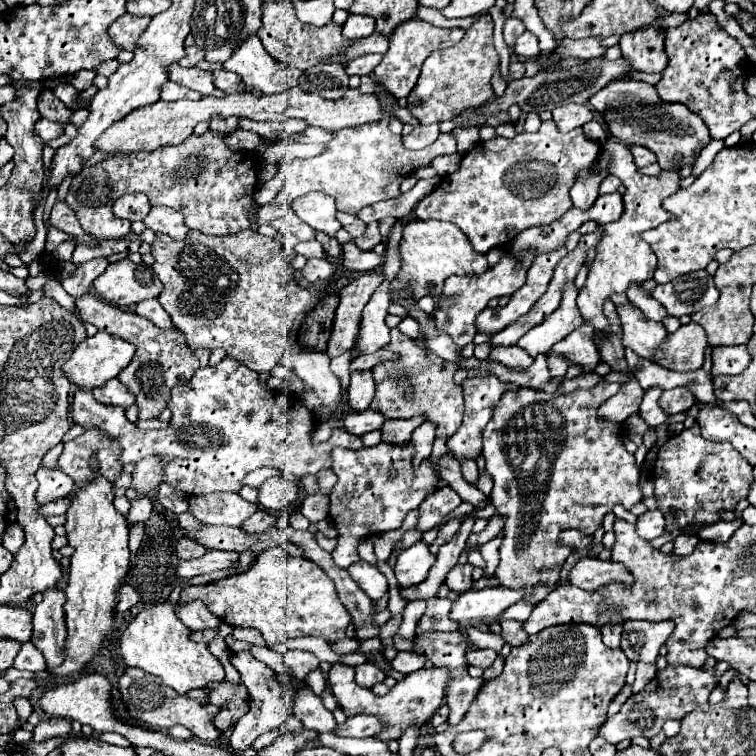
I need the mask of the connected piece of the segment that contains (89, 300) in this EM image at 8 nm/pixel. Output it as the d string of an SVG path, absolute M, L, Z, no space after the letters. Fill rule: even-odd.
M86 295L76 301L76 307L84 321L96 325L98 329L108 331L110 335L124 337L126 341L136 345L136 353L126 369L120 371L118 379L128 387L128 391L136 397L136 405L140 409L138 419L156 419L170 401L172 389L184 381L190 381L196 373L196 369L208 365L210 351L208 349L190 349L184 341L184 335L178 329L158 329L152 325L152 321L136 315L126 313L120 307L108 305L106 301L96 299L94 295Z

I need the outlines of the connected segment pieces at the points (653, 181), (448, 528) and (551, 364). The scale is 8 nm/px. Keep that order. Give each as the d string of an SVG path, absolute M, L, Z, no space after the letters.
M610 137L604 143L604 151L610 157L608 171L622 181L626 193L624 193L624 213L616 223L604 225L604 237L596 247L596 259L588 271L584 287L578 293L578 309L584 317L584 323L592 325L596 331L604 331L608 327L608 319L604 317L604 301L610 299L610 295L626 293L630 285L642 285L648 279L652 279L656 269L656 255L652 253L652 247L640 237L640 233L672 219L672 215L662 209L662 199L674 195L680 189L678 171L662 171L660 177L642 175L632 161L628 145L616 141L614 137Z
M450 519L444 527L440 527L440 531L438 531L438 537L434 539L434 543L428 547L430 549L430 553L432 555L436 555L438 553L438 549L458 531L458 527L460 527L460 519Z
M554 353L548 355L548 369L550 369L552 377L564 377L566 367L568 367L568 361L564 361L564 357L554 355Z

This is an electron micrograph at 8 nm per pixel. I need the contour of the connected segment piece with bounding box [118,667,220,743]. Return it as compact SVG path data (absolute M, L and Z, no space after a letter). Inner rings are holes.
M128 667L124 675L118 679L118 691L122 695L122 703L126 705L130 719L136 723L142 723L146 729L168 731L174 725L184 725L192 731L194 737L206 743L212 743L220 737L220 733L212 725L212 719L218 713L218 707L208 701L208 695L204 689L192 689L180 695L174 689L168 689L168 685L164 685L158 677L152 677L138 667Z

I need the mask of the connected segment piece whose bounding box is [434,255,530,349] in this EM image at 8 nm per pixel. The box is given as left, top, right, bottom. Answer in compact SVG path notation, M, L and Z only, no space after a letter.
M504 255L500 259L500 263L490 267L480 277L466 277L466 275L458 277L458 275L452 275L444 283L444 291L442 291L440 299L438 299L440 305L436 305L436 311L434 311L434 321L436 321L436 329L440 329L442 333L448 333L454 339L454 343L458 345L458 349L464 349L468 343L474 341L476 315L488 305L490 299L502 297L506 293L516 293L524 285L526 271L530 267L530 257L524 261L522 269L514 269L514 263L516 261L514 261L512 255Z

